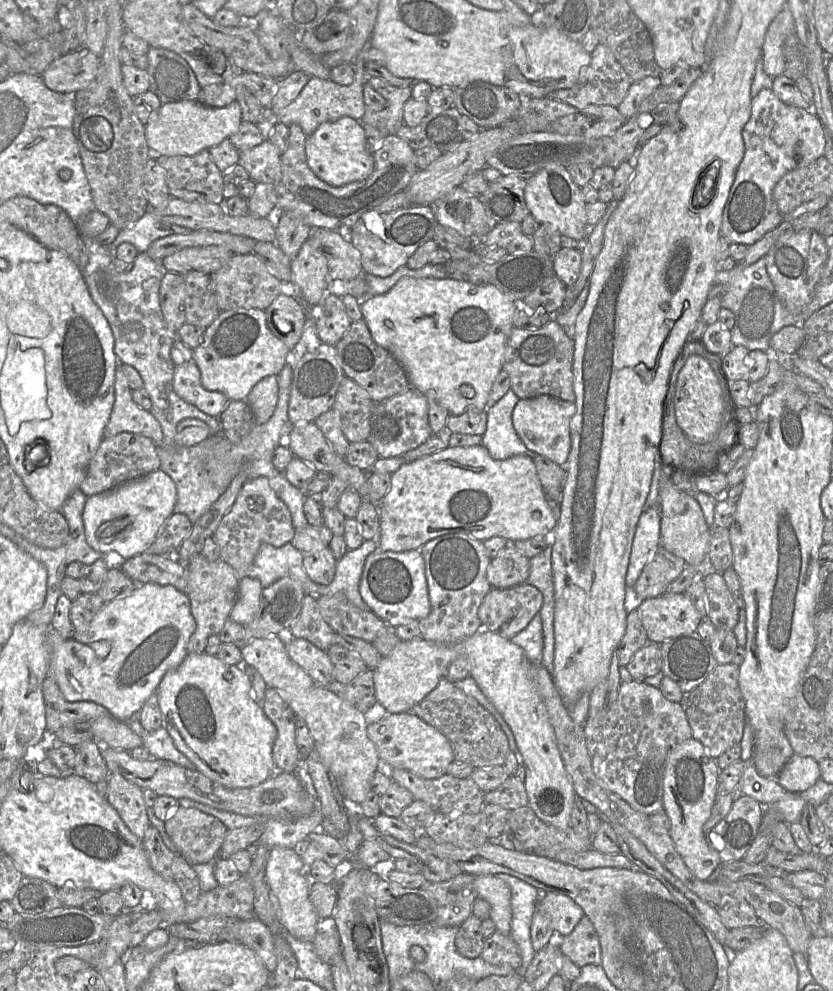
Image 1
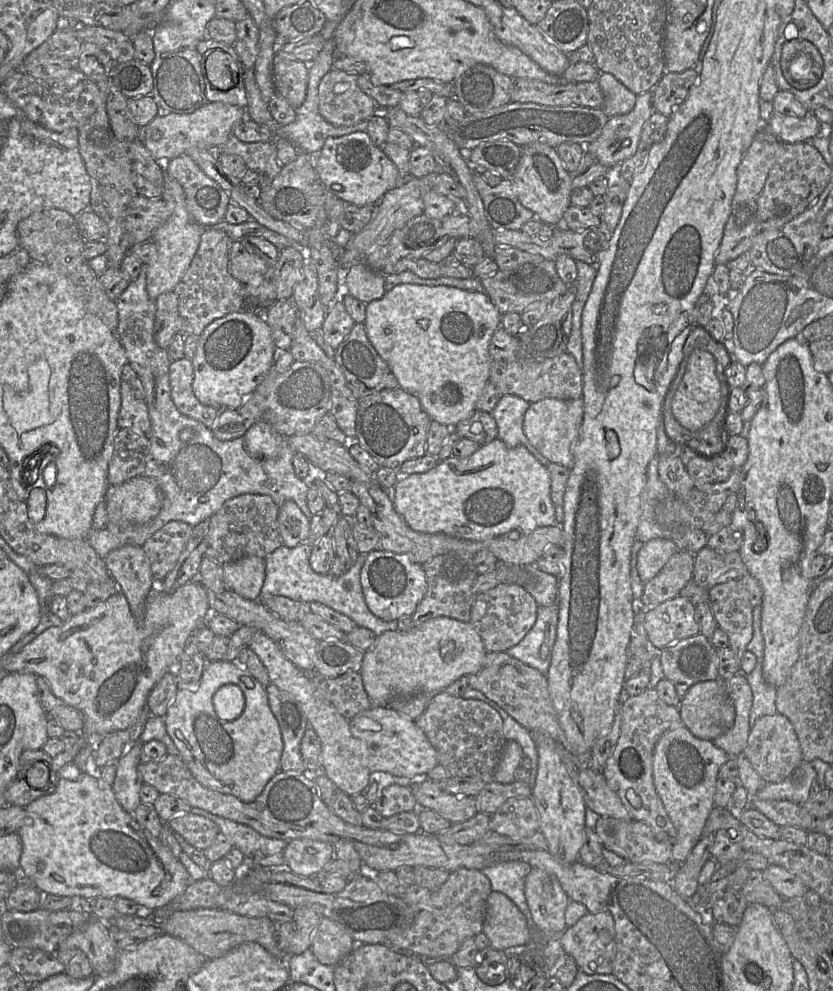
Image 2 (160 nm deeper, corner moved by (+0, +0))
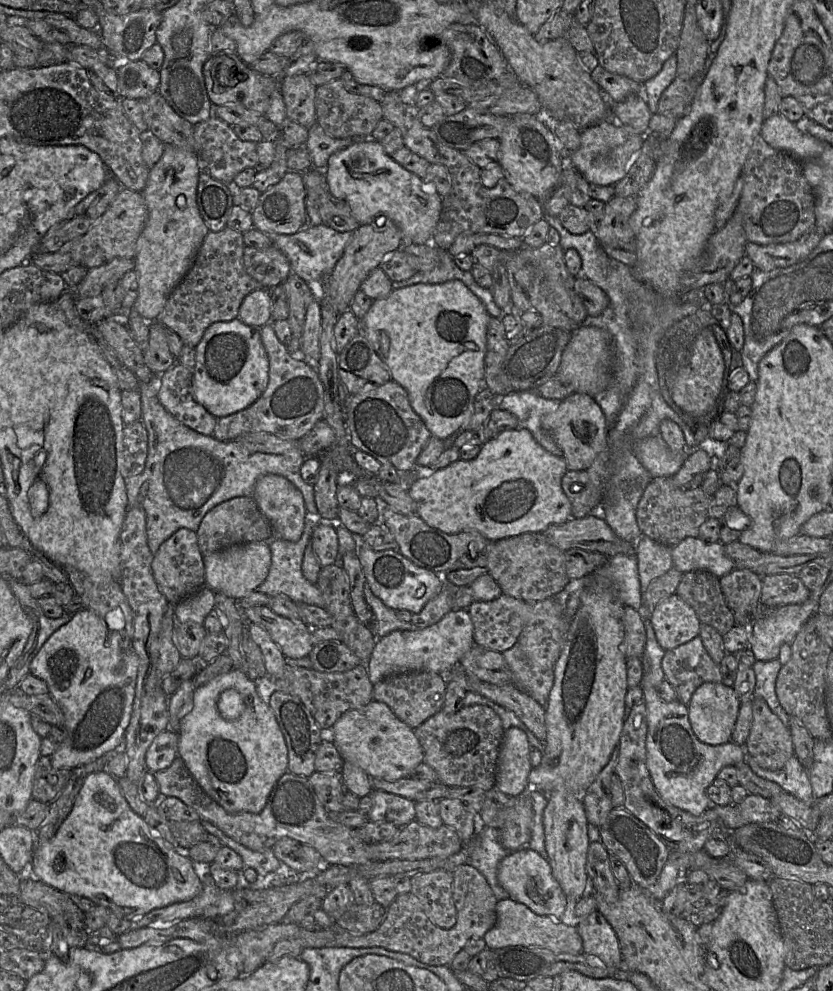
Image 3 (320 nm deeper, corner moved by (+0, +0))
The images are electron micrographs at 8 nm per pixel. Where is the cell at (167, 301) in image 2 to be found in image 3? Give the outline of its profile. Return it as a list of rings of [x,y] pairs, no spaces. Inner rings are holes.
[[[158,321],[150,322],[148,345],[144,351],[144,362],[156,376],[177,362],[169,351],[164,328],[166,327]]]

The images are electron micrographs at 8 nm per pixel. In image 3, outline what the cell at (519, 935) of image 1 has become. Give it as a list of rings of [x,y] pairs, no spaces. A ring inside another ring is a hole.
[[[480,824],[475,838],[469,842],[472,844],[469,865],[485,876],[498,901],[509,898],[509,893],[498,882],[497,872],[502,859],[511,852],[501,845],[498,830]]]

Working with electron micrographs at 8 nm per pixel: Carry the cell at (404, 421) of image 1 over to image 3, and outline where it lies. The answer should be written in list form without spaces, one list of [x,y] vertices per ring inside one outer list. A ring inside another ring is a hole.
[[[392,379],[387,383],[348,395],[346,425],[353,450],[361,450],[382,465],[391,465],[399,473],[406,473],[416,460],[432,434],[422,418],[413,410],[407,391]]]

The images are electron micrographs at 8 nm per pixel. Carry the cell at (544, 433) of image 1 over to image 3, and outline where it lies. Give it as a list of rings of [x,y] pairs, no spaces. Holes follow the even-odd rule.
[[[573,393],[566,397],[556,411],[542,417],[541,426],[562,450],[569,471],[586,470],[608,449],[610,424],[594,398],[587,394]]]

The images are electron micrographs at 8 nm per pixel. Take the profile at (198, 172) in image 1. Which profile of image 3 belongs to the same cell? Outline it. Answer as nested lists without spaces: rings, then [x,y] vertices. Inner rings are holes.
[[[201,171],[196,195],[199,213],[211,232],[219,232],[227,225],[233,206],[233,187],[226,186]]]

